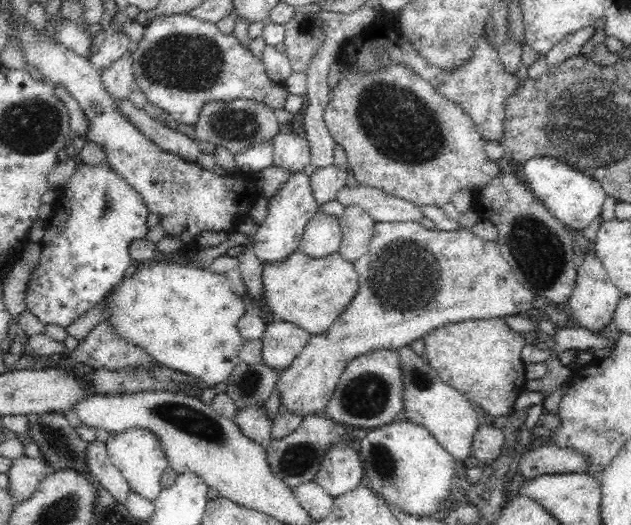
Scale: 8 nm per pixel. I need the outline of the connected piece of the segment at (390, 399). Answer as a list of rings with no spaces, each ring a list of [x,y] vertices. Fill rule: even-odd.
[[[373,349],[354,357],[354,360],[346,365],[322,414],[328,415],[338,424],[377,429],[394,423],[401,417],[404,404],[402,394],[404,385],[400,379],[398,353],[395,349]]]

